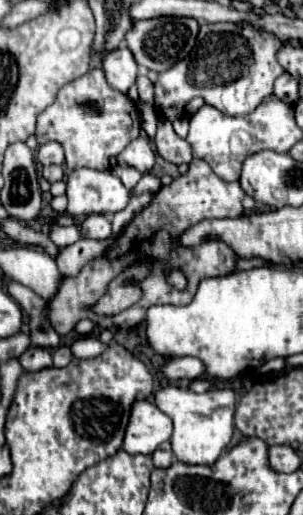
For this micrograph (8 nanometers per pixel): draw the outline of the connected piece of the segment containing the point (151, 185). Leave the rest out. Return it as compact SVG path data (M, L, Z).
M143 174L143 178L135 184L135 188L131 190L131 194L143 194L143 192L155 192L161 188L159 178L155 178L153 174Z

